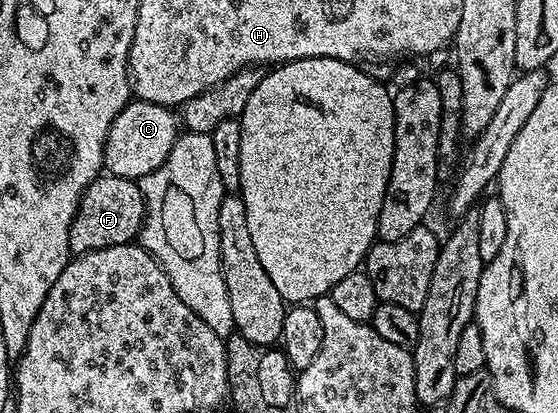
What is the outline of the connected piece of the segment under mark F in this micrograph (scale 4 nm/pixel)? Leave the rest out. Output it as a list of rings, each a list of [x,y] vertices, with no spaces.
[[[99,175],[82,193],[70,228],[70,252],[81,255],[113,245],[129,245],[141,234],[145,220],[146,204],[138,181]]]

